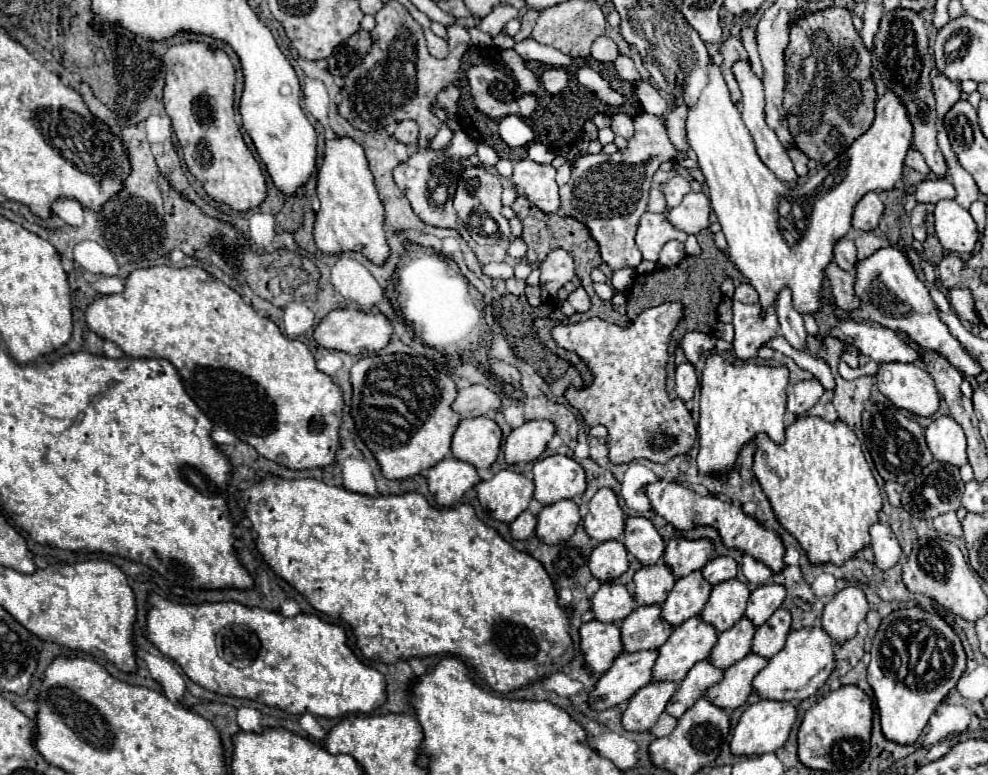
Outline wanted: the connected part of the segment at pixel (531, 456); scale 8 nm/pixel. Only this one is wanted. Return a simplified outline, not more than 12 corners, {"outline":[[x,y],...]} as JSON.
{"outline":[[524,422],[504,444],[508,464],[536,462],[556,428]]}

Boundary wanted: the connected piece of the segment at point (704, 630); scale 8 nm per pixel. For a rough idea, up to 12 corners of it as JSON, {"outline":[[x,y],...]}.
{"outline":[[700,616],[674,628],[654,682],[682,682],[718,634]]}

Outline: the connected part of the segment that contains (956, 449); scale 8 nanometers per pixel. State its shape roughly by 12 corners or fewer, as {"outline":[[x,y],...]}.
{"outline":[[950,416],[926,428],[938,462],[958,468],[968,462],[966,436]]}

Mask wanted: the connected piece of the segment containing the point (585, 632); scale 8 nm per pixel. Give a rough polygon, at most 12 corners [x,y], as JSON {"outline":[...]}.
{"outline":[[616,624],[580,626],[584,668],[602,674],[622,652]]}

